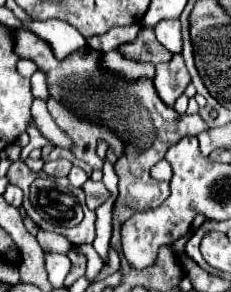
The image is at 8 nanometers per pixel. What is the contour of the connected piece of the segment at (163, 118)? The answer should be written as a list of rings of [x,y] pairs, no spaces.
[[[17,30],[17,54],[21,58],[33,60],[37,68],[47,76],[49,96],[63,106],[69,106],[73,114],[83,120],[101,124],[113,130],[125,144],[125,152],[121,156],[121,182],[119,196],[113,206],[113,236],[109,248],[118,248],[119,226],[123,220],[133,216],[135,212],[147,212],[157,208],[169,196],[169,182],[159,182],[151,178],[151,168],[163,160],[169,146],[173,146],[183,136],[197,136],[207,130],[207,124],[197,116],[187,116],[175,112],[175,108],[161,102],[155,92],[153,80],[139,78],[135,82],[125,82],[119,74],[109,72],[101,66],[101,52],[93,48],[79,48],[63,60],[57,60],[51,46],[29,30]]]

